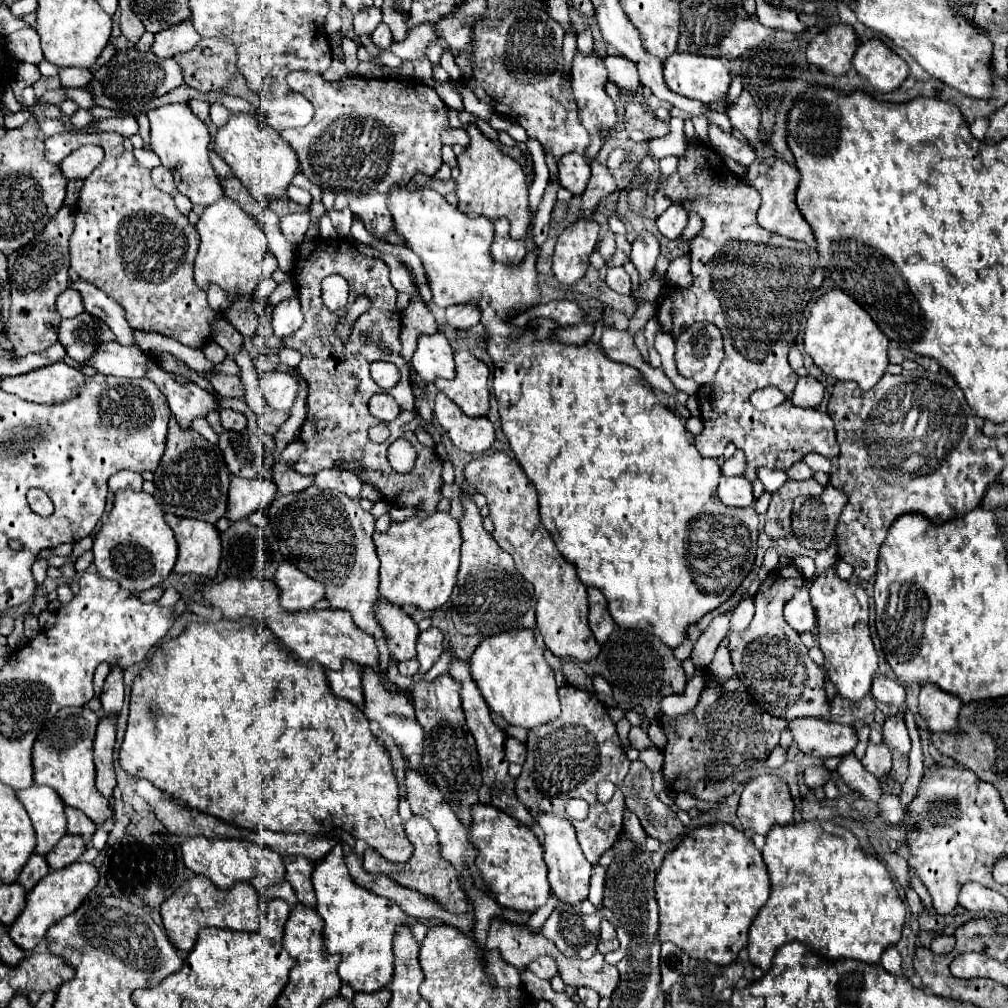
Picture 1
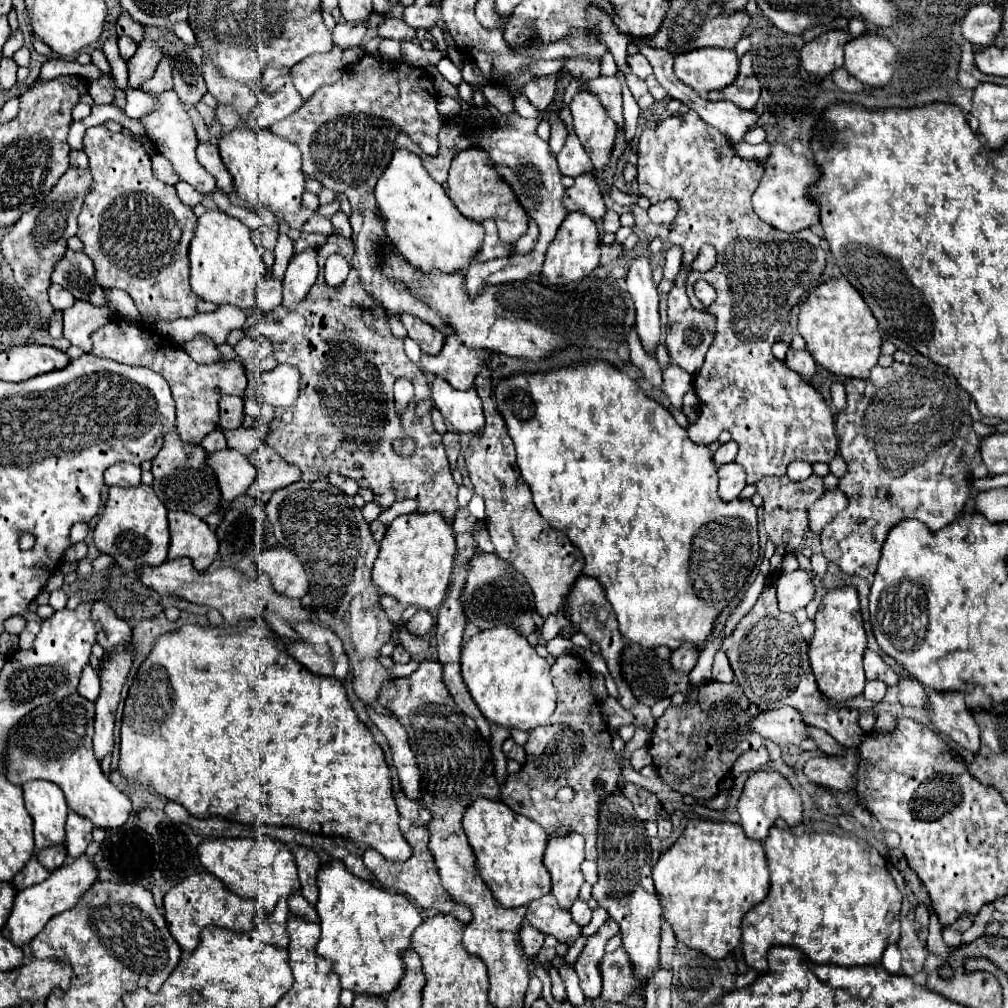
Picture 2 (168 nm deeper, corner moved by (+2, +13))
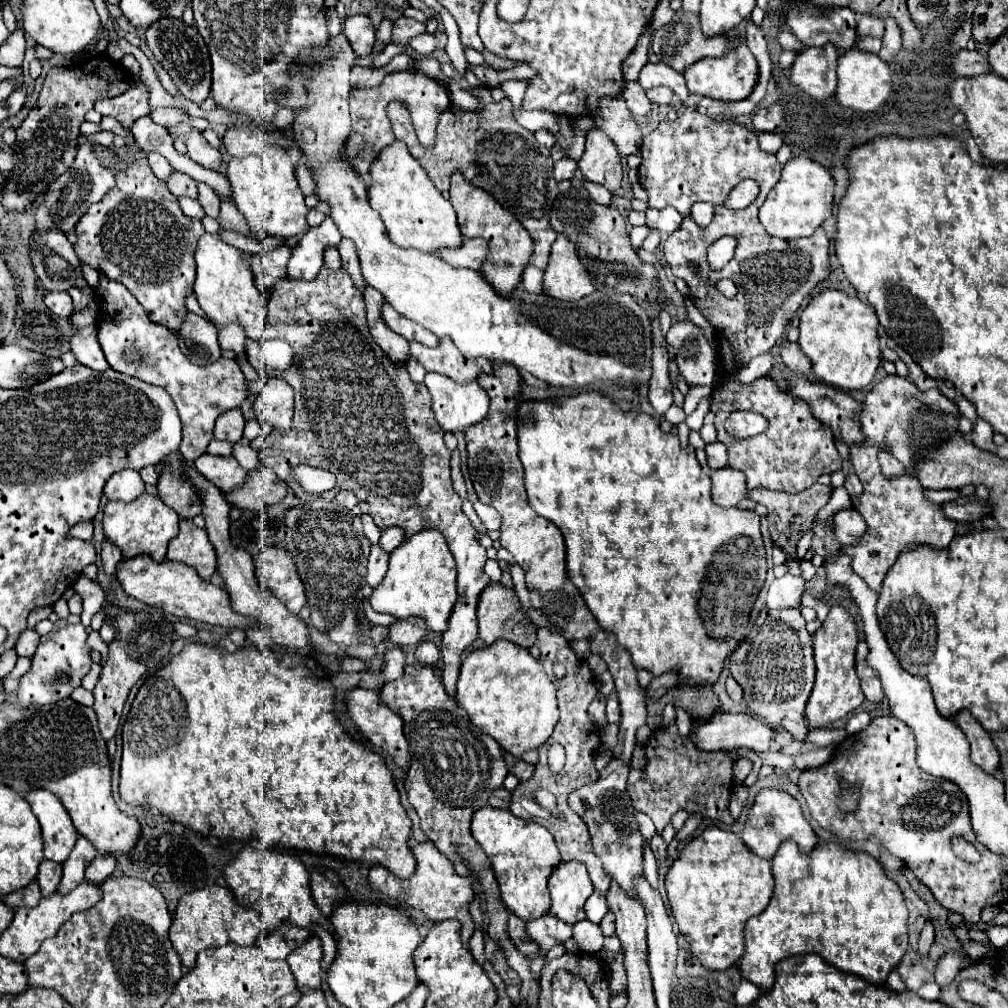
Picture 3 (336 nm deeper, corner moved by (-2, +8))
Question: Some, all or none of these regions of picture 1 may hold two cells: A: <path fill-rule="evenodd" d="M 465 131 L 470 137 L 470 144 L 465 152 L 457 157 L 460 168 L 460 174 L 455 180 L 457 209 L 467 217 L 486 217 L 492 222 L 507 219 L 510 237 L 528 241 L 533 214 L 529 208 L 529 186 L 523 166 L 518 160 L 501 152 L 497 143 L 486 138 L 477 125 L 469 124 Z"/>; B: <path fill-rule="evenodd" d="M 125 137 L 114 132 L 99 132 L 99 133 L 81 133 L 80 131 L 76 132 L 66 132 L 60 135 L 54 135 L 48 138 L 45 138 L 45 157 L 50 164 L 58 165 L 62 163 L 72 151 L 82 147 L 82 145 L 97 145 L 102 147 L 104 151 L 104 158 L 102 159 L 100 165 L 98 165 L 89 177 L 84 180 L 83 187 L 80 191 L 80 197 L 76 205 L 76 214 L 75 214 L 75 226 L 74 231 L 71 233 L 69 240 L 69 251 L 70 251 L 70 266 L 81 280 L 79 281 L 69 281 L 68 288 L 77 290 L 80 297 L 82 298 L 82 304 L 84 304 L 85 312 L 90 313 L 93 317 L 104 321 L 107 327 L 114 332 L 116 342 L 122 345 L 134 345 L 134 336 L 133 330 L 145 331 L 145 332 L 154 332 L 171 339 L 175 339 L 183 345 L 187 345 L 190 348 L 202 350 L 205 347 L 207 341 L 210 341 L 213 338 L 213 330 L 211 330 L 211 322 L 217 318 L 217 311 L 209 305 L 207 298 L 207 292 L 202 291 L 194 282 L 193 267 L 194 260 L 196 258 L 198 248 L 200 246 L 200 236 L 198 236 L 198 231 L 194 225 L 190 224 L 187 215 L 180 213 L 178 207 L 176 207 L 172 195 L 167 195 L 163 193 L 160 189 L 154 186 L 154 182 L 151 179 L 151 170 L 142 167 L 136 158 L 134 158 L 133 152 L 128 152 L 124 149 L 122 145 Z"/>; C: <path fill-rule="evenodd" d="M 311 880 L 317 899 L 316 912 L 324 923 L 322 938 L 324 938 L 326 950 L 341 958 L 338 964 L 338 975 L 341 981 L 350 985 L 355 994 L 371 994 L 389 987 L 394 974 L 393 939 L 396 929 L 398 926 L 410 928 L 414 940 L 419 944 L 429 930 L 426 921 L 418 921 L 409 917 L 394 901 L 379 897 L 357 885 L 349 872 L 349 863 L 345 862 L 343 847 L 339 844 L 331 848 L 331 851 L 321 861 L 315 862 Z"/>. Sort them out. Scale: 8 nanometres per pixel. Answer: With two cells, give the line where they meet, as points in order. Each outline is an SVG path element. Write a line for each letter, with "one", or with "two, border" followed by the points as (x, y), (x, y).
A: one
B: two, border (81, 280), (87, 280), (113, 298), (123, 310), (125, 320), (133, 329)
C: one

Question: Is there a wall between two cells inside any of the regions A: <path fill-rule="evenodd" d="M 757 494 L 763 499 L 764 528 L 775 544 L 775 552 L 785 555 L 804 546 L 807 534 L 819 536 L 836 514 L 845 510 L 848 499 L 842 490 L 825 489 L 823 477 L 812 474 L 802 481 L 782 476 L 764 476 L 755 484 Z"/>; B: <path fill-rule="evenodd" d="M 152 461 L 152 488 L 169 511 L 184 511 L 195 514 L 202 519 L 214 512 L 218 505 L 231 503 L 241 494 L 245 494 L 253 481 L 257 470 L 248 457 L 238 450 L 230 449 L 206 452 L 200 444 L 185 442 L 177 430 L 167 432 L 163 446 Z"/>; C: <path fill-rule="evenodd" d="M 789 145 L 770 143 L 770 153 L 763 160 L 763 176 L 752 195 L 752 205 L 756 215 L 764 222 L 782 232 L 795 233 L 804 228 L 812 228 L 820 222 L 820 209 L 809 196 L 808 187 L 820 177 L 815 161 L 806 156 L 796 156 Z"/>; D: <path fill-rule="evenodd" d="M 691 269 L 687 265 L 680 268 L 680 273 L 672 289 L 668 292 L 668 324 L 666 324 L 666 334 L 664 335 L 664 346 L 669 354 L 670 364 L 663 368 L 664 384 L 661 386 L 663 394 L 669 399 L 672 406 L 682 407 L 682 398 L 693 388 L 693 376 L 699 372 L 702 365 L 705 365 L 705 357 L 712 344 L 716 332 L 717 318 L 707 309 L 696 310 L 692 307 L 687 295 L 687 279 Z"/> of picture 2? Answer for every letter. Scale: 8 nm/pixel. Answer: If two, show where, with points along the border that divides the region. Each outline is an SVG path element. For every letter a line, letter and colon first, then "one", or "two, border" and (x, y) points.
A: two, border (825, 489), (806, 510), (808, 533)
B: two, border (209, 453), (206, 461), (215, 474), (222, 503)
C: one
D: two, border (670, 362), (672, 361), (687, 371), (692, 377)

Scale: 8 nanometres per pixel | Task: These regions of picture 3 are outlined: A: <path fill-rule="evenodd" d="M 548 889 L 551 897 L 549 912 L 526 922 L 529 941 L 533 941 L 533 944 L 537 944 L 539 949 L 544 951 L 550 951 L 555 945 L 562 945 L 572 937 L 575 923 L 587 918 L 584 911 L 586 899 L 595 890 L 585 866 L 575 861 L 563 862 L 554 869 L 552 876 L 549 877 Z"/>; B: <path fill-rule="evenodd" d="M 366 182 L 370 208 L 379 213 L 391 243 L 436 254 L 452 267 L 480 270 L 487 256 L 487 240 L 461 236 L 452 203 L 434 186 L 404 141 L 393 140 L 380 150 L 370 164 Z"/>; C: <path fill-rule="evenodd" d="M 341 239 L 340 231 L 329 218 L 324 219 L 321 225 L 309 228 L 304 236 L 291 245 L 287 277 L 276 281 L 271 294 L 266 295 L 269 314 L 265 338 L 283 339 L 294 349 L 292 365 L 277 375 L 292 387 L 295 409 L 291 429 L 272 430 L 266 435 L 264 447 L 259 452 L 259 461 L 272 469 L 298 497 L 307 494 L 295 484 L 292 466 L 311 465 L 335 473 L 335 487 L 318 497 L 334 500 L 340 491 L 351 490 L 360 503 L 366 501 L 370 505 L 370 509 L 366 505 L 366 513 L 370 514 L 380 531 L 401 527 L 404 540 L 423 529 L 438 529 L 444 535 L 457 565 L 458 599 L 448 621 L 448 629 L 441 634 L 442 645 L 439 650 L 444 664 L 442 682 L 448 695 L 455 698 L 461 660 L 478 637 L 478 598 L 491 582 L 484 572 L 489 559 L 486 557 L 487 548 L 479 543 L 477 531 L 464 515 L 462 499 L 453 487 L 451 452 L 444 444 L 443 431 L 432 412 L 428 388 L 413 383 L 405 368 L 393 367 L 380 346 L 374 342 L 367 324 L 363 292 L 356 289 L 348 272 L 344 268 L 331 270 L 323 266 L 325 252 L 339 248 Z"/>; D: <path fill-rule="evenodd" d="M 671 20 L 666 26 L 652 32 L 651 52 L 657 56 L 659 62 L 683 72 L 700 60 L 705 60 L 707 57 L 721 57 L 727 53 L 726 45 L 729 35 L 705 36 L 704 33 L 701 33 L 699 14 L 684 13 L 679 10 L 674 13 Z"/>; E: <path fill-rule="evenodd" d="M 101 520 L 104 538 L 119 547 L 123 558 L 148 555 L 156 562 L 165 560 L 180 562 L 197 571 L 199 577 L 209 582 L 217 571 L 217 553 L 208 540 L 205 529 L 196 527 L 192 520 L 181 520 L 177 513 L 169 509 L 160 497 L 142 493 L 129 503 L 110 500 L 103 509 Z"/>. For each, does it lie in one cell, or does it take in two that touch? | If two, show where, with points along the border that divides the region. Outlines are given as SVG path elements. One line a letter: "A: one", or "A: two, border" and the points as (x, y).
A: two, border (548, 912), (560, 919), (572, 926)
B: two, border (464, 238), (459, 245), (454, 247), (443, 246), (437, 249), (435, 253)
C: two, border (323, 266), (310, 280), (295, 279), (291, 276), (287, 277)
D: one
E: two, border (180, 519), (178, 521), (177, 533), (167, 544), (166, 559)

